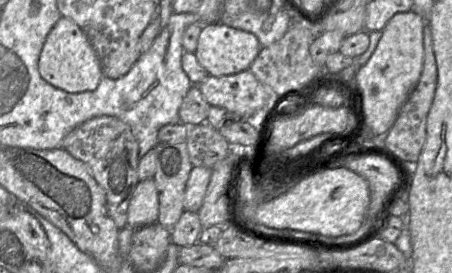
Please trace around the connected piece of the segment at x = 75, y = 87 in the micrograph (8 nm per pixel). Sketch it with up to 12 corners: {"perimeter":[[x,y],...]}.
{"perimeter":[[61,16],[38,71],[68,93],[95,90],[104,76],[83,30]]}

